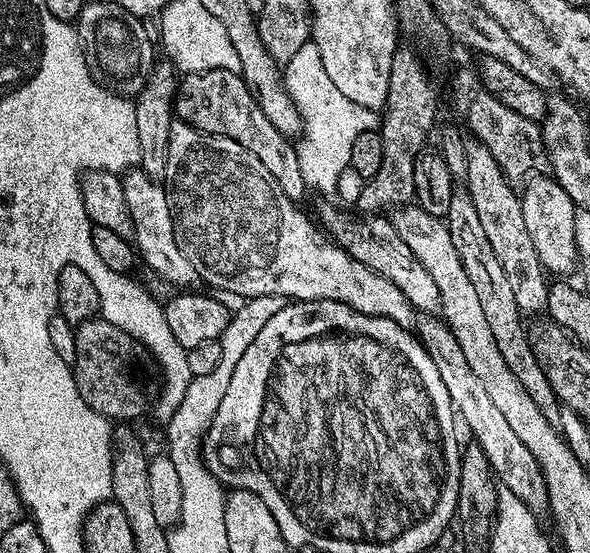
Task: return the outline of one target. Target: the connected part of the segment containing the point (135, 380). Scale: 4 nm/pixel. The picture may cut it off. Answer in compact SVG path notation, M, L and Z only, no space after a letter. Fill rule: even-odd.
M95 317L77 324L75 330L76 355L72 360L74 380L80 389L80 397L96 413L105 415L111 421L134 421L142 414L149 412L158 399L160 390L160 371L156 366L155 358L142 342L117 327L109 324L101 317Z

